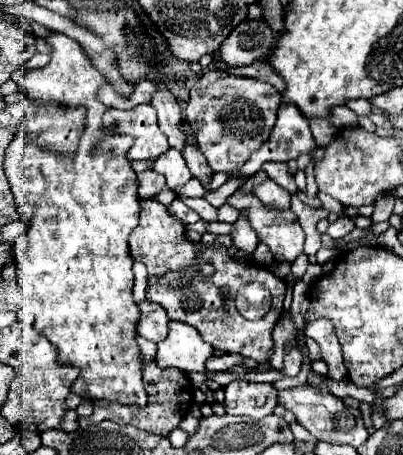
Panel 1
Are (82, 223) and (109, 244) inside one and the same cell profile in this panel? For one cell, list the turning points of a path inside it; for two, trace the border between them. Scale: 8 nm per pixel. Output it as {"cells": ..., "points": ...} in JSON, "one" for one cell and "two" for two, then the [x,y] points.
{"cells":"one","points":[[96,237]]}

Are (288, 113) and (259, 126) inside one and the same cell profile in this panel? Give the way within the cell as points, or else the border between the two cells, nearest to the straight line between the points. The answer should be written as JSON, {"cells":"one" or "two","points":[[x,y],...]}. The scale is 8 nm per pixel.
{"cells":"two","points":[[233,171],[241,169],[248,163],[249,158],[269,139],[281,104]]}

